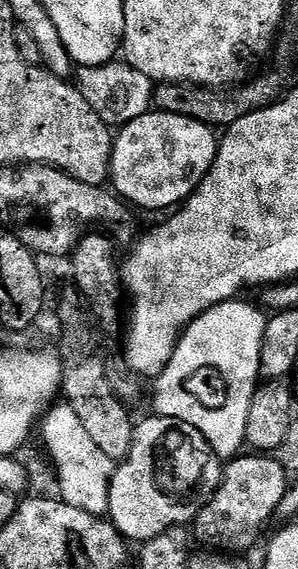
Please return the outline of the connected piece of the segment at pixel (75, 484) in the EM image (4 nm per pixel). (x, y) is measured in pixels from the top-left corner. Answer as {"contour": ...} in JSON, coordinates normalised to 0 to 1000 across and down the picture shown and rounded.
{"contour":[[[191,707],[151,724],[134,743],[138,757],[154,789],[188,817],[201,877],[292,903],[332,910],[352,907],[366,895],[366,856],[386,812],[319,784],[315,772],[228,707]]]}

